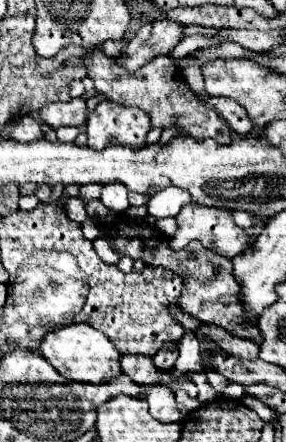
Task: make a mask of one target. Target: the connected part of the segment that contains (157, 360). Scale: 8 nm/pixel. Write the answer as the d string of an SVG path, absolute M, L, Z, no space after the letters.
M161 349L155 357L153 357L153 363L159 371L169 371L173 365L175 365L175 359L177 359L177 351L167 351L167 349Z

